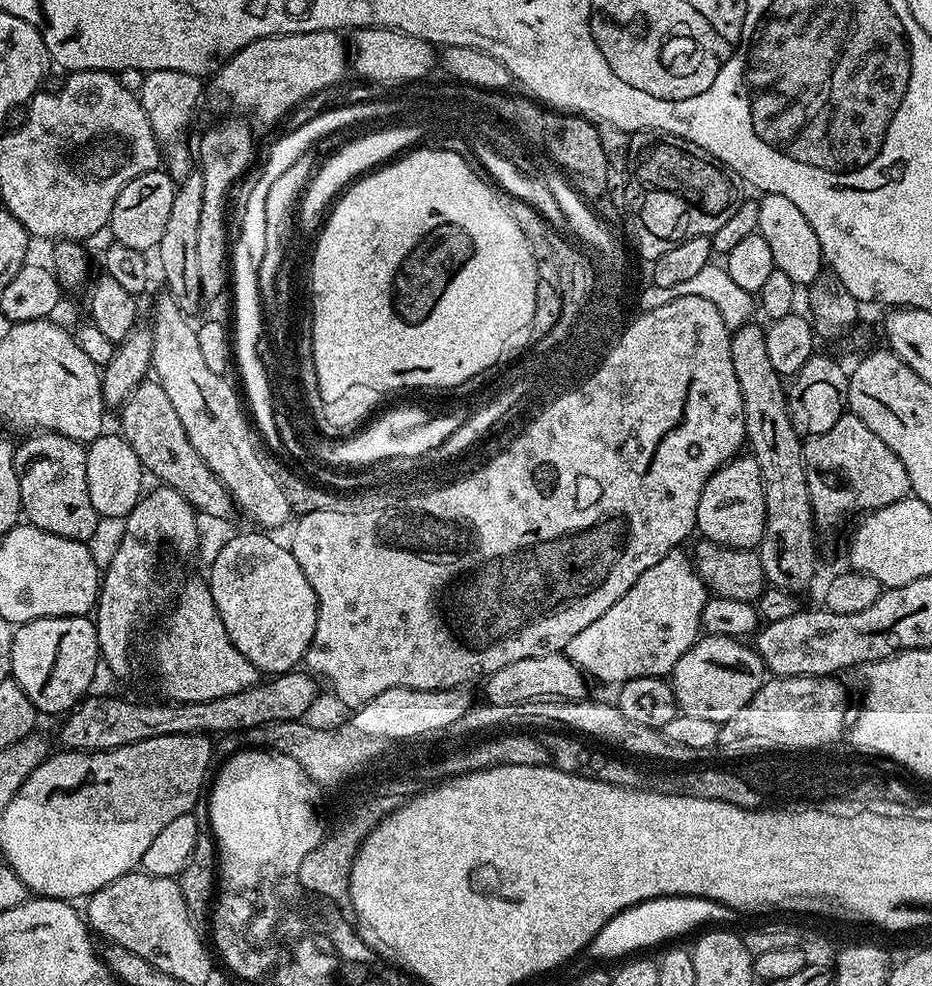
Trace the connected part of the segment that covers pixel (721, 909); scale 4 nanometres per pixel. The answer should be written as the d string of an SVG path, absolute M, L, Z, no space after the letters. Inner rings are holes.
M665 896L658 899L644 900L642 903L638 903L632 908L628 908L625 911L615 915L614 918L607 921L604 924L602 930L598 932L590 945L590 952L602 959L599 961L608 962L604 960L617 960L624 957L639 953L638 950L648 948L650 946L656 946L658 944L663 945L675 940L684 934L688 934L694 931L696 928L705 926L728 926L730 922L734 922L740 916L739 911L735 908L726 907L723 903L716 900L702 899L700 896Z

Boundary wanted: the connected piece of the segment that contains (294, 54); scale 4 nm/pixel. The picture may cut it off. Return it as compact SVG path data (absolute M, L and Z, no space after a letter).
M299 32L289 36L271 36L250 42L224 61L219 72L211 77L212 88L220 96L225 96L240 112L252 112L260 124L272 124L280 120L295 104L303 102L307 96L336 84L350 68L350 52L346 40L340 32Z

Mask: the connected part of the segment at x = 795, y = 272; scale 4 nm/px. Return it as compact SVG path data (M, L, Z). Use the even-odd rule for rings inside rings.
M765 192L759 197L756 231L770 245L774 266L784 271L797 286L814 283L825 271L824 255L818 246L818 234L814 234L814 226L810 226L810 222L806 222L806 214L802 214L794 202L782 198L782 194Z

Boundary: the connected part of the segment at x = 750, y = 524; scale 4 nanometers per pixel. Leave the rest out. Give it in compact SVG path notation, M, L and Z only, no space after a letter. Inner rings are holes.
M737 454L706 482L702 498L698 498L696 532L715 544L755 549L763 538L766 516L762 474L759 473L758 462L751 454Z

